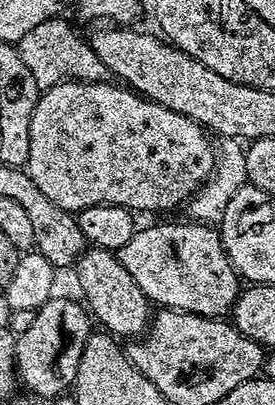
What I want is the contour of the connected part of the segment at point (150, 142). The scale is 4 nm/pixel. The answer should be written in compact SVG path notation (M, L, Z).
M111 80L63 81L43 90L34 107L26 168L30 179L51 201L74 215L95 205L117 205L137 214L160 213L163 209L176 209L180 204L181 208L212 174L216 149L211 140L203 127L186 115L149 101L123 84Z

